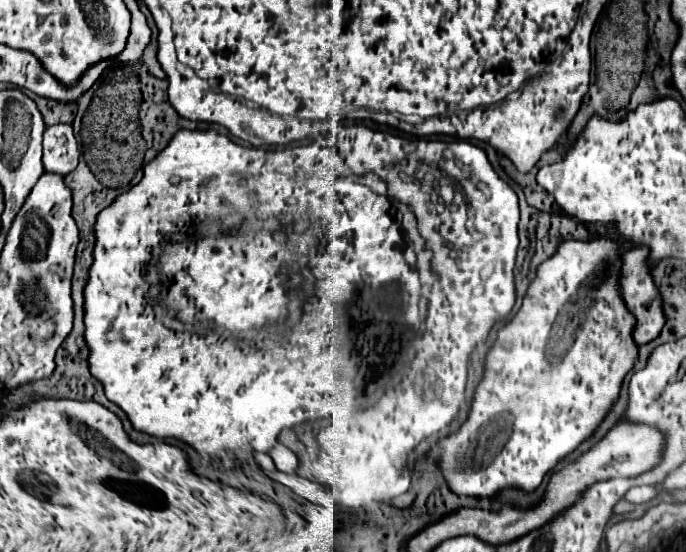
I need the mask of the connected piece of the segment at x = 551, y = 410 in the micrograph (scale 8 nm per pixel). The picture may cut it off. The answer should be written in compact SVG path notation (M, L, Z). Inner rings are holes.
M600 238L600 240L590 240L590 242L566 240L566 242L562 242L558 246L558 252L550 260L546 260L546 262L542 262L538 266L536 278L534 278L534 282L528 288L528 294L526 294L526 298L522 302L520 312L498 332L496 344L494 344L492 352L488 354L486 376L480 382L480 386L476 388L474 404L472 404L472 410L470 410L470 418L462 424L462 428L456 434L452 434L448 438L442 438L438 442L438 446L432 450L432 454L440 460L442 472L446 476L448 486L450 486L452 492L456 492L456 494L472 494L472 496L494 496L494 492L498 492L502 488L508 488L508 486L518 486L518 488L524 488L528 492L532 492L534 488L540 486L544 474L548 470L552 470L560 458L570 454L584 438L588 438L596 430L596 426L602 422L604 414L610 410L612 402L616 400L616 396L620 392L620 384L622 384L624 376L634 366L636 352L638 352L638 346L632 340L632 328L634 328L636 320L628 312L628 308L624 306L622 296L618 292L618 272L616 272L618 270L618 262L620 262L618 246L612 240ZM516 376L524 378L524 382L522 380L514 382Z

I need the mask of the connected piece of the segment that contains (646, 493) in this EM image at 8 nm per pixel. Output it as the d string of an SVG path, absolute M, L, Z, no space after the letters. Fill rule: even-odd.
M640 486L640 488L630 488L626 494L626 500L630 500L632 504L642 504L654 496L656 496L656 490L652 486Z

